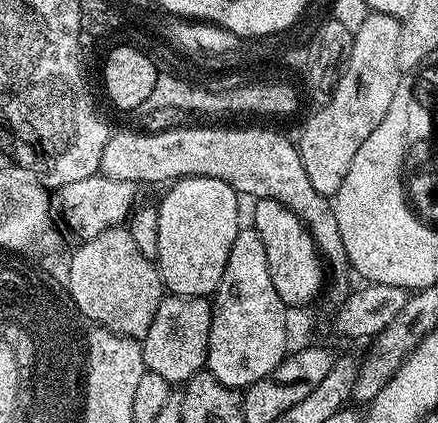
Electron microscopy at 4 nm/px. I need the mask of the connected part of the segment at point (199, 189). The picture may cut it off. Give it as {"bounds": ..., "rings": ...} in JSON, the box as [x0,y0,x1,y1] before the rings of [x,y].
{"bounds":[156,177,240,298],"rings":[[[210,177],[179,178],[170,188],[163,196],[162,203],[158,202],[156,206],[159,216],[159,252],[156,261],[158,274],[169,293],[205,298],[217,290],[220,276],[224,276],[224,268],[228,264],[228,252],[232,252],[232,240],[236,240],[238,235],[240,195],[224,180]]]}

